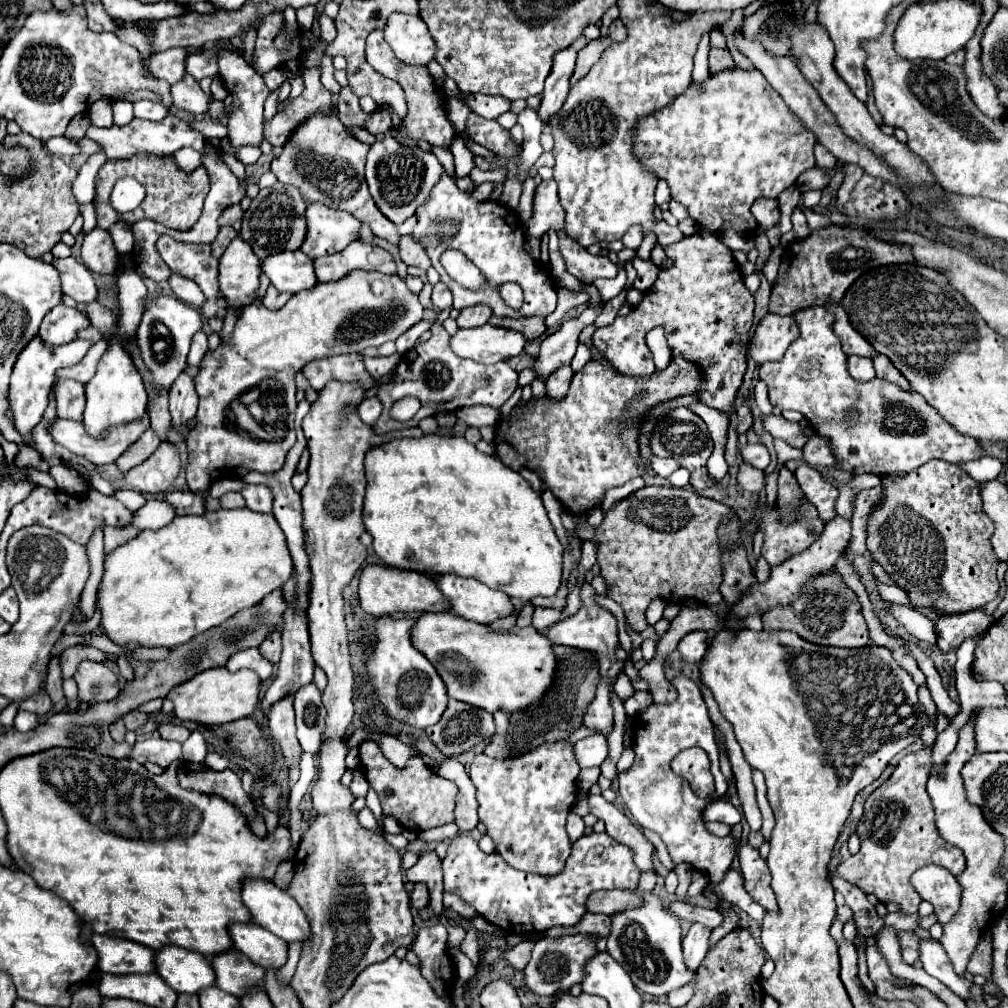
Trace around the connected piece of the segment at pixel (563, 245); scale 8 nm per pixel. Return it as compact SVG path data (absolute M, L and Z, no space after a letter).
M559 231L559 249L567 263L567 271L575 275L583 283L593 283L595 279L613 279L617 275L617 265L603 255L591 255L583 245L579 245L573 237Z

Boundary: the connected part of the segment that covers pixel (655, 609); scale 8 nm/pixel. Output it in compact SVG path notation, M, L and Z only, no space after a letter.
M655 597L651 603L649 603L649 607L647 607L647 623L649 625L655 625L659 619L661 619L661 613L663 613L663 609L665 609L665 605L667 605L667 601L663 599L663 597Z

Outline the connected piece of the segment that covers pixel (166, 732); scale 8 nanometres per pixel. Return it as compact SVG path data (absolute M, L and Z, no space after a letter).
M169 721L169 723L161 723L159 727L157 727L157 731L159 731L159 735L163 737L163 739L173 739L173 741L179 741L179 743L183 743L187 737L189 737L189 727L185 727L185 725L179 725L179 723L173 723L173 721Z

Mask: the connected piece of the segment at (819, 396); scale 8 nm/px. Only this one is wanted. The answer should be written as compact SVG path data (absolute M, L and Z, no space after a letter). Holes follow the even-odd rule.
M825 307L799 309L793 313L793 319L797 321L801 335L789 345L781 361L759 365L759 377L769 387L769 401L773 407L803 413L817 435L829 441L841 471L847 471L853 477L865 473L885 477L917 469L929 459L969 463L985 455L979 441L961 435L937 409L923 401L919 393L903 391L899 385L883 379L865 383L855 381L847 371L847 355L841 349L841 341L831 329L835 317L831 317ZM849 407L861 411L861 421L855 427L843 423L843 413Z

